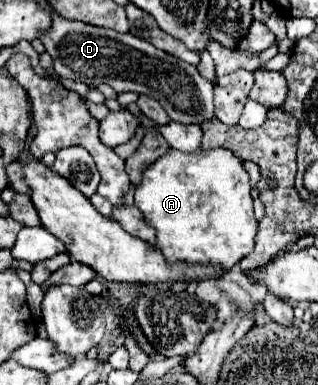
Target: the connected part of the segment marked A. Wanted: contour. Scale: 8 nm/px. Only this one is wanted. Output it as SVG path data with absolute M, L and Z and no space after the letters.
M167 149L153 165L143 171L143 179L135 191L135 207L143 213L145 221L157 229L157 249L163 251L167 261L191 261L213 263L223 269L231 269L253 249L253 237L257 233L257 219L253 217L253 199L249 195L251 179L243 167L243 161L229 149L197 149L183 153Z

